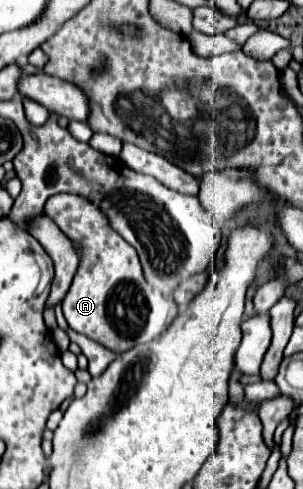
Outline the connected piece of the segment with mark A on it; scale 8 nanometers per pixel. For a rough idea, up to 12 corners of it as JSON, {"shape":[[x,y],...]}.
{"shape":[[73,193],[45,215],[81,255],[69,327],[113,353],[177,317],[137,251]]}

